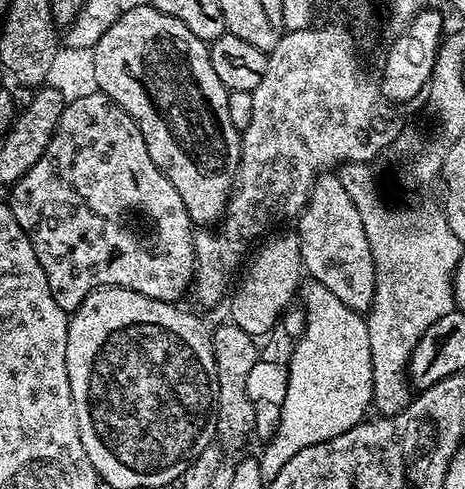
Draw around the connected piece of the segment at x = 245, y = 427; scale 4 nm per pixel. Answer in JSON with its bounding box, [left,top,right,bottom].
[212,322,259,453]

